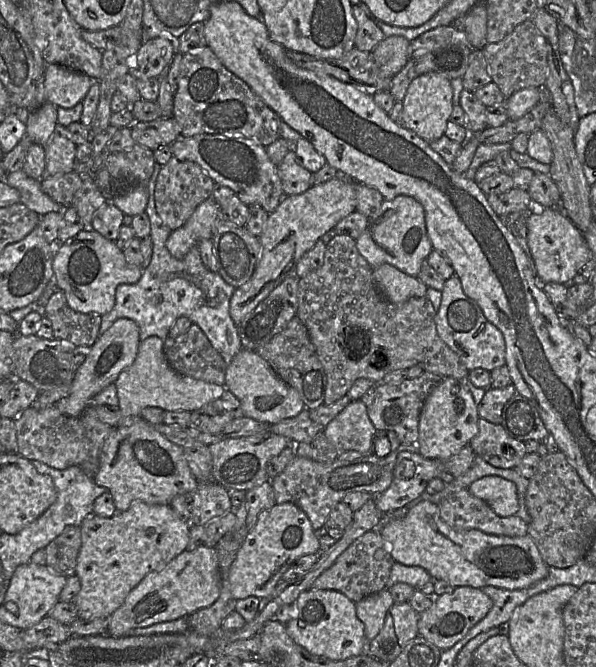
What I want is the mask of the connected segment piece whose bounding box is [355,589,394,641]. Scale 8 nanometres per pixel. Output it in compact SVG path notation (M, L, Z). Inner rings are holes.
M387 589L369 595L355 603L356 615L364 624L365 637L371 641L382 629L386 614L394 600Z

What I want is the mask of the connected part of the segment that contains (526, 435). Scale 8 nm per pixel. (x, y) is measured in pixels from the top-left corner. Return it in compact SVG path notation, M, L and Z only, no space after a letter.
M518 393L505 404L501 425L510 437L523 442L543 442L549 435L534 404Z

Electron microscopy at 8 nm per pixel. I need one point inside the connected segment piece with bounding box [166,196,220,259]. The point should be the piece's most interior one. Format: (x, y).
(200, 225)

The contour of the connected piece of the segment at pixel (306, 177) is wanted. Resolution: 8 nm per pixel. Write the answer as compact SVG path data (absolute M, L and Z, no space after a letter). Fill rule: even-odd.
M293 150L288 151L277 168L284 196L301 194L312 186L313 173L297 164Z

